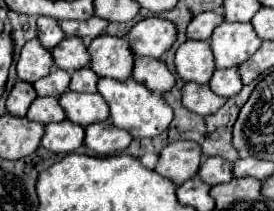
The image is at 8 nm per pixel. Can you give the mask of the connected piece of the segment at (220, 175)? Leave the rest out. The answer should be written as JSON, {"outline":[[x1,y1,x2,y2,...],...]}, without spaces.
{"outline":[[208,157,198,171,198,177,204,183,210,185,218,185,218,183,226,183,232,179,232,163,228,163,224,157]]}

